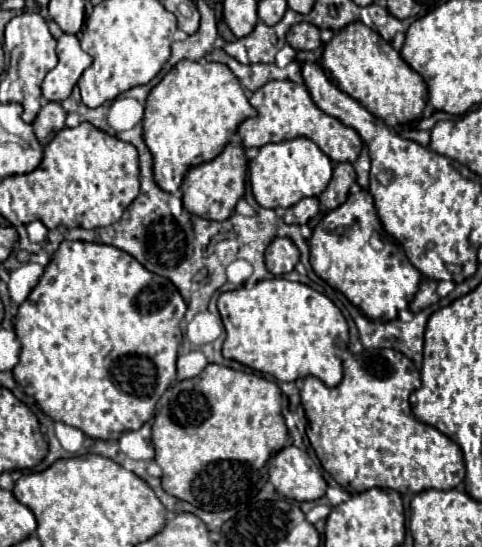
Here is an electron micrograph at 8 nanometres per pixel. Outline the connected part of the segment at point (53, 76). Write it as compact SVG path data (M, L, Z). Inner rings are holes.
M63 33L59 37L57 57L59 63L55 69L51 69L45 75L41 91L47 101L61 103L71 95L81 73L93 63L93 59L81 49L77 35L69 35L69 33Z

